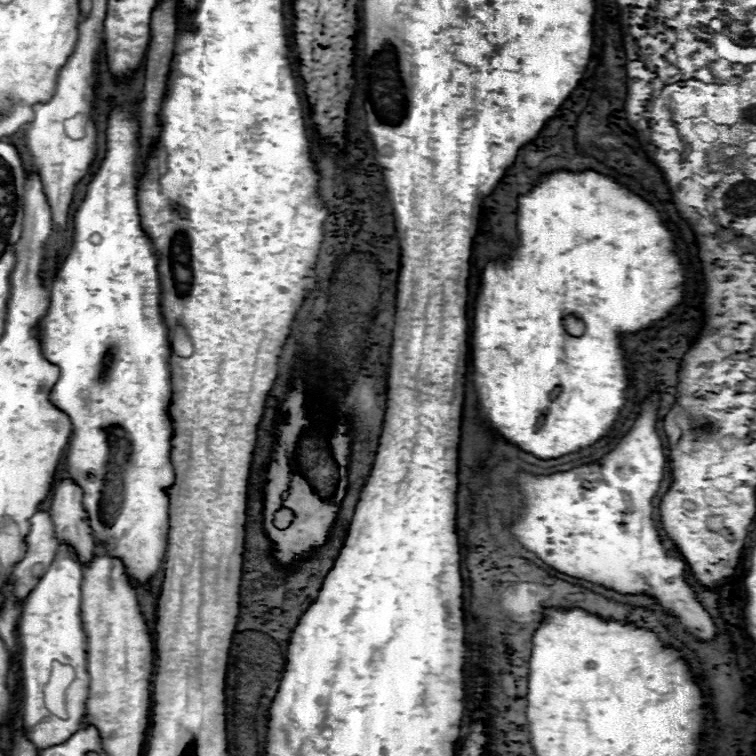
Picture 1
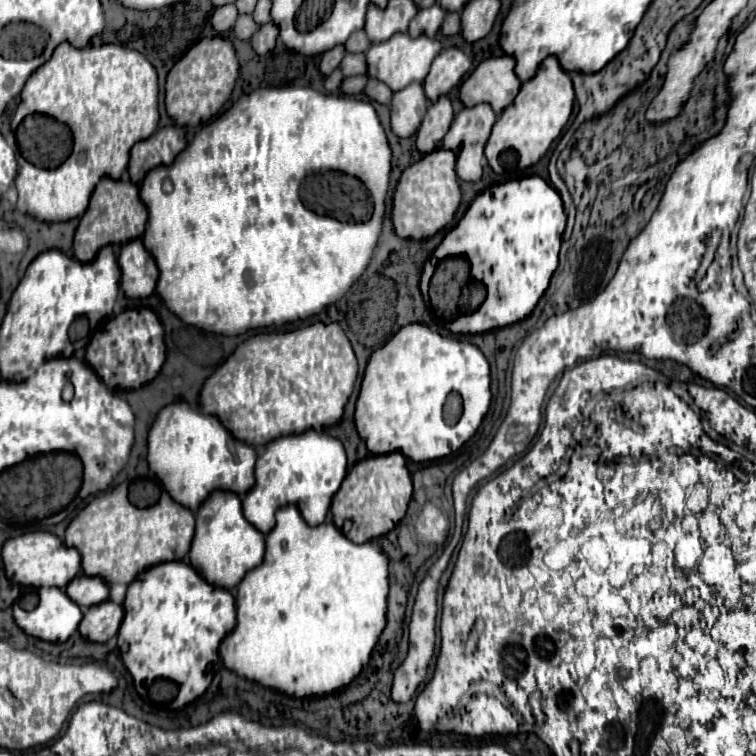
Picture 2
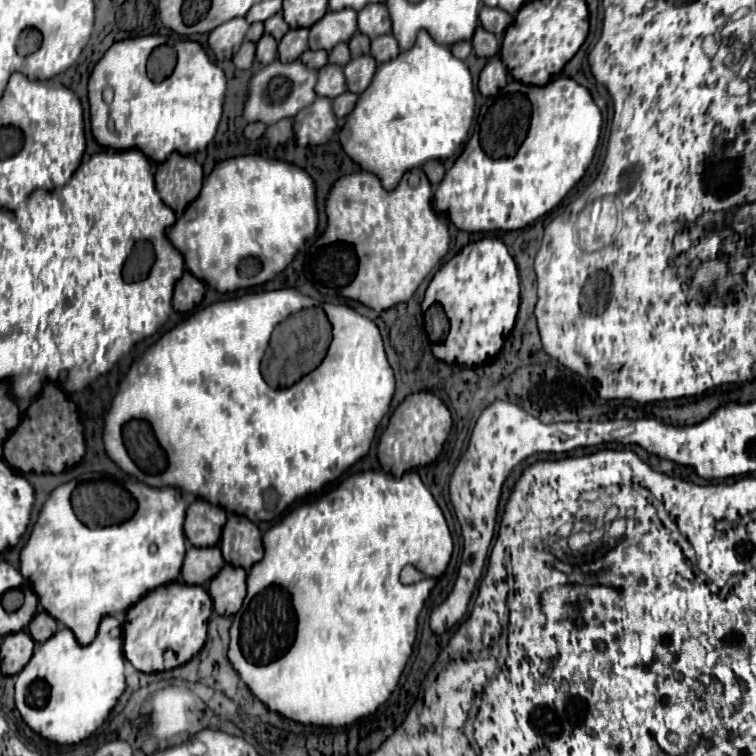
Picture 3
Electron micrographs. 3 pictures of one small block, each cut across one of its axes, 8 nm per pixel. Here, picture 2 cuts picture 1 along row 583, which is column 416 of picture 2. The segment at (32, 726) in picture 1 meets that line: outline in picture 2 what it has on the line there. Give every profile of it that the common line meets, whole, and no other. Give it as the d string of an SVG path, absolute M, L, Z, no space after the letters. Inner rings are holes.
M394 34L386 42L372 44L370 50L366 52L368 76L382 80L394 92L402 90L410 82L422 82L426 78L426 72L430 70L430 64L432 64L432 60L438 52L440 52L440 42L434 40L434 38L426 38L426 36L410 38L408 34Z

